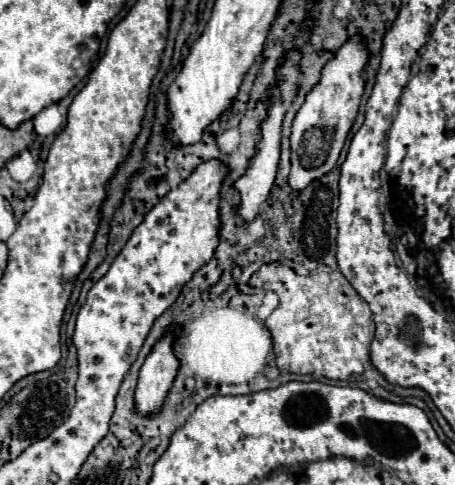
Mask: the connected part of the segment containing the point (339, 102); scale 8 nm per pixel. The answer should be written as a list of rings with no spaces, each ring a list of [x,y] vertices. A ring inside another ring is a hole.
[[[356,35],[352,37],[336,55],[330,59],[322,71],[320,83],[312,89],[312,93],[306,95],[306,103],[296,113],[296,119],[292,123],[292,167],[288,175],[288,183],[294,193],[304,191],[314,179],[326,175],[334,169],[338,155],[344,147],[346,135],[354,123],[354,117],[360,107],[360,97],[364,93],[364,79],[362,69],[368,61],[368,47],[366,43]]]

